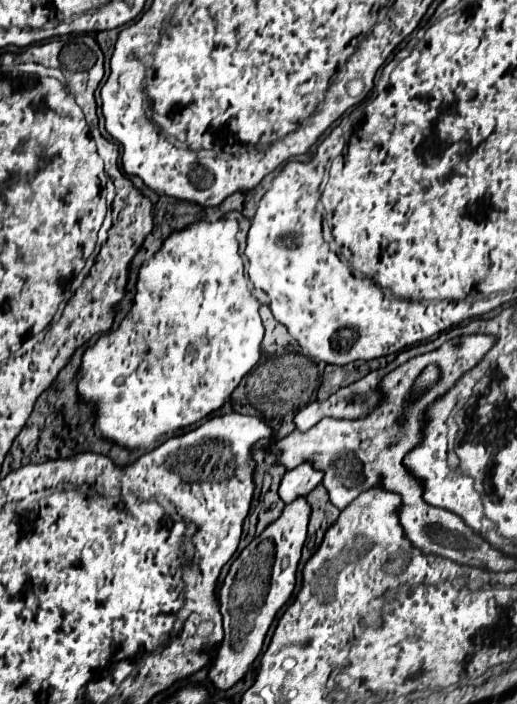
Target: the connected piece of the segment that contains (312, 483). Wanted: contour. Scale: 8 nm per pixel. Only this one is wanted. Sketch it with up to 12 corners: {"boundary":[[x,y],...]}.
{"boundary":[[310,465],[286,471],[278,495],[284,503],[306,497],[322,481]]}

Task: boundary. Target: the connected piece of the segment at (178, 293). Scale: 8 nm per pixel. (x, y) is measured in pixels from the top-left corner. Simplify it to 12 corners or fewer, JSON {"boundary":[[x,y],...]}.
{"boundary":[[237,220],[172,233],[78,395],[148,449],[258,363]]}

